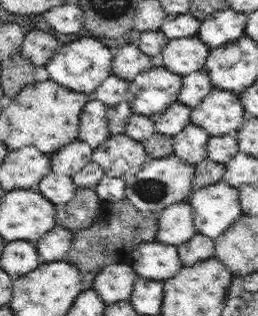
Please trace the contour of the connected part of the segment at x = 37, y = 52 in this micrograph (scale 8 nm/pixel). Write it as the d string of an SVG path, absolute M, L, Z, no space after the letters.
M29 29L28 31L19 52L30 63L33 63L33 66L45 66L59 48L57 39L39 29L35 29L35 31Z

